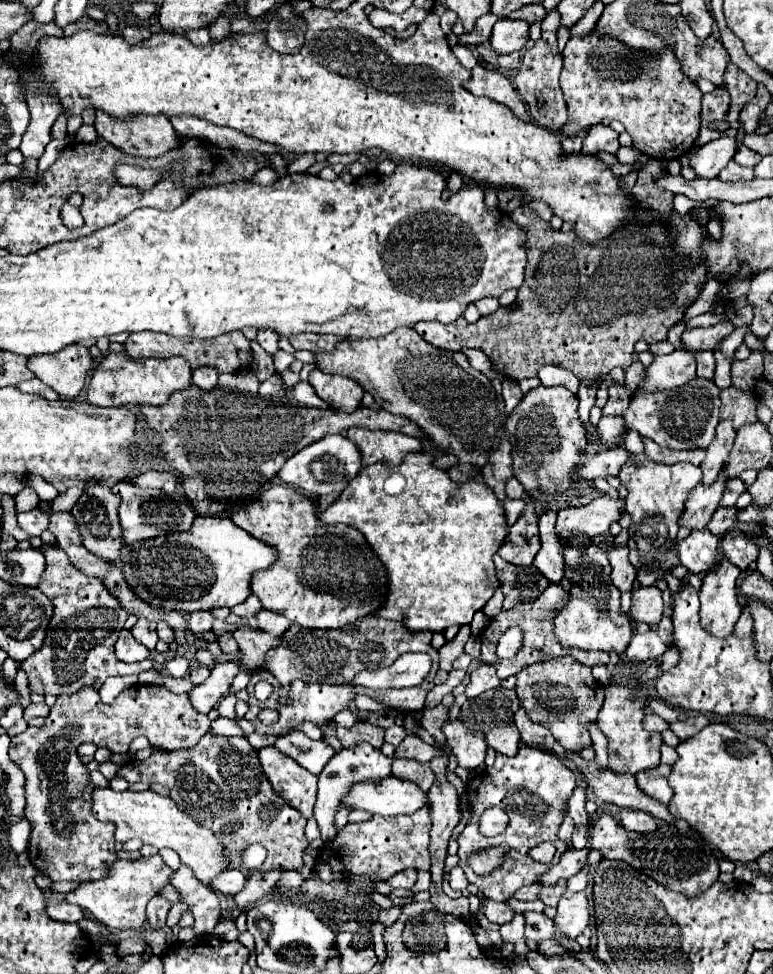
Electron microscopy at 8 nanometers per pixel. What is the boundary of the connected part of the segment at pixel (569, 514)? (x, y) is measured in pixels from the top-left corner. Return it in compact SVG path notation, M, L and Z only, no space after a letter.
M600 496L582 508L568 508L558 512L556 530L578 530L588 536L602 536L612 522L618 522L624 512L622 498Z

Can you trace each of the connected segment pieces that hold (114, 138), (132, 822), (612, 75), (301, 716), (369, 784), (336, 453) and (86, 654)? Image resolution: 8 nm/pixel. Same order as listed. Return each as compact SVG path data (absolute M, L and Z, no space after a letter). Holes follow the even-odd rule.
M96 110L96 122L94 128L98 132L98 136L106 138L108 142L112 142L116 148L120 148L126 154L132 154L134 157L158 157L179 146L179 136L176 130L172 128L170 120L166 116L146 116L146 114L136 114L136 116L128 116L126 120L116 120L112 116L108 116L106 112Z
M94 788L92 792L92 812L98 820L114 822L116 824L116 840L128 842L132 838L142 840L144 844L152 844L156 848L170 848L180 856L180 862L192 868L194 876L210 886L212 878L226 872L230 866L230 860L224 856L226 846L204 826L194 822L190 816L186 816L172 798L160 796L152 790L146 792L114 792L112 788Z
M588 32L584 36L570 36L562 56L564 56L564 68L560 74L560 88L568 104L568 124L564 126L562 134L576 136L588 130L590 126L598 124L602 118L610 118L622 122L626 132L632 136L632 146L650 158L674 160L692 150L700 132L702 92L688 76L684 76L672 48L664 48L654 54L654 52L634 50L610 36L598 36Z
M252 670L252 672L250 672L250 684L248 684L248 688L246 688L248 694L250 694L250 708L248 708L248 712L246 712L244 718L250 720L250 722L256 726L256 732L260 732L260 734L278 734L278 736L282 736L282 734L288 734L290 728L294 728L294 726L300 724L300 722L312 722L312 724L316 724L316 726L328 724L340 710L346 710L346 708L348 708L348 702L356 696L356 692L354 692L354 688L352 688L350 684L330 686L330 684L308 684L308 682L302 682L302 680L294 680L294 682L292 682L292 690L290 690L290 702L292 702L292 704L280 706L280 704L278 704L278 690L274 690L272 696L270 696L266 702L258 702L258 700L254 698L254 684L256 684L256 680L260 680L260 670ZM264 708L274 708L274 710L280 714L280 718L278 718L276 724L266 726L266 724L262 724L262 722L258 720L258 714L260 714L260 710L264 710Z
M390 776L382 782L366 780L364 784L356 784L342 802L354 810L366 810L378 816L410 816L420 810L428 798L416 784Z
M328 434L320 442L314 442L306 446L304 450L300 450L298 454L294 454L284 464L278 478L292 488L306 490L308 498L318 498L318 496L326 496L332 492L340 494L348 486L348 482L356 478L360 470L362 470L362 456L360 456L358 446L348 436Z
M58 546L46 548L44 556L46 570L38 582L38 588L48 594L54 614L50 618L42 648L22 662L22 670L30 680L30 692L60 696L64 692L78 692L84 686L100 688L110 676L140 674L154 668L154 662L150 658L138 664L126 664L116 658L114 644L120 630L124 628L124 622L128 620L128 612L116 598L110 596L106 586L96 578L88 578L82 576L82 572L76 572L66 552ZM88 624L106 624L106 628L92 630Z

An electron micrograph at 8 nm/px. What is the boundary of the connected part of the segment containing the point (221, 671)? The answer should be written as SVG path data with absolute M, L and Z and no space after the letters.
M236 662L216 664L210 678L188 692L194 710L208 714L212 708L216 708L218 702L224 698L224 694L228 694L230 684L238 672L240 672L240 666Z

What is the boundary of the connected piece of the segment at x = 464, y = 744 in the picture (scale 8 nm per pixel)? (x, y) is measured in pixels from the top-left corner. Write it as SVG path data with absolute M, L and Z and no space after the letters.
M450 720L444 724L444 736L460 768L474 770L484 764L488 746L484 744L484 736L480 732L472 732L458 720Z

